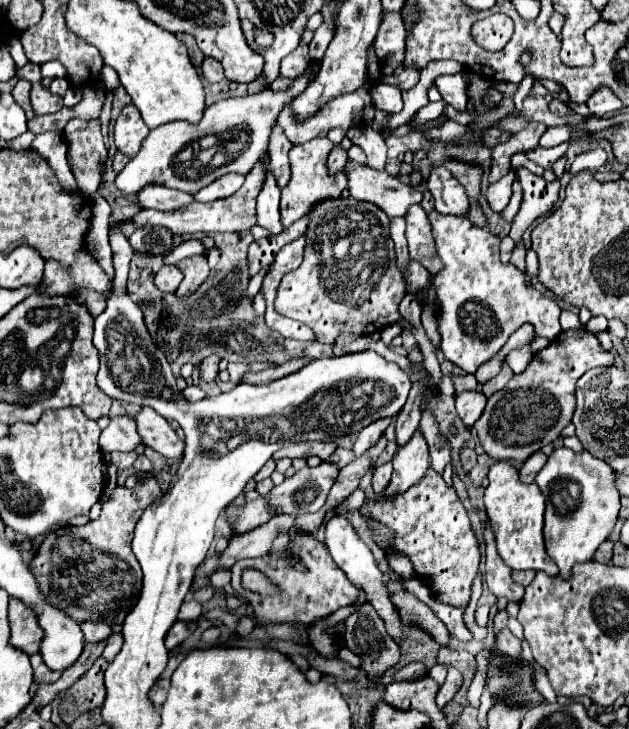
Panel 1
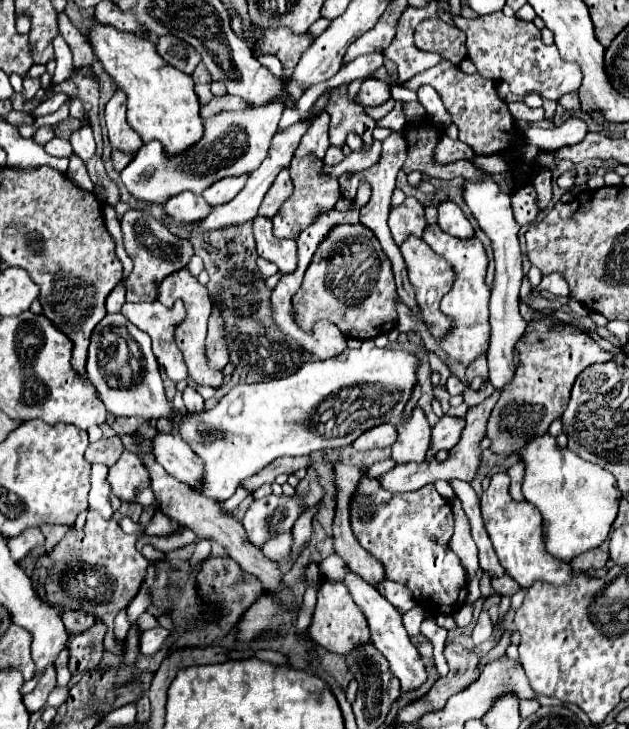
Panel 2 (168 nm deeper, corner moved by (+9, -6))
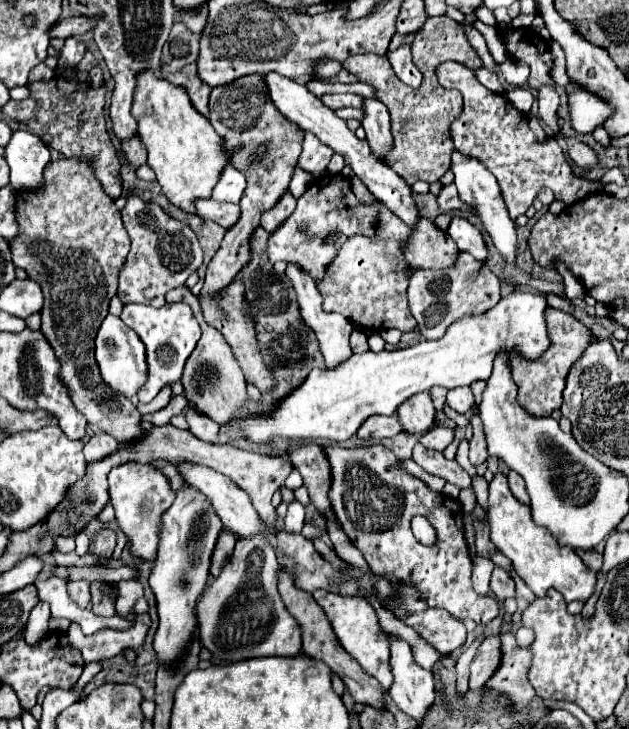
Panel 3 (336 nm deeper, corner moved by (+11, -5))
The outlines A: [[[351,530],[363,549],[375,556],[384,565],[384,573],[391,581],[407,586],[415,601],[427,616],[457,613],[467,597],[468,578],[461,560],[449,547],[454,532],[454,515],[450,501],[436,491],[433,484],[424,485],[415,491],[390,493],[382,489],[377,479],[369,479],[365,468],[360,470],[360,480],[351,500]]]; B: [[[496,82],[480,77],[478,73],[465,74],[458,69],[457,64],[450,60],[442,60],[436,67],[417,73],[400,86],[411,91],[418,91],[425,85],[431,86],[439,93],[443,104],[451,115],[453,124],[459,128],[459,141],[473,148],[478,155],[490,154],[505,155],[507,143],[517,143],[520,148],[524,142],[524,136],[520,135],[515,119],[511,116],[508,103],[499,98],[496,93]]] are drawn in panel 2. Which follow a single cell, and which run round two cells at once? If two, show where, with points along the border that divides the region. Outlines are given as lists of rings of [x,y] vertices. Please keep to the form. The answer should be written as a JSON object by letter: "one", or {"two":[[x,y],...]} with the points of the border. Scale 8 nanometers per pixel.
{"A":"one","B":"one"}

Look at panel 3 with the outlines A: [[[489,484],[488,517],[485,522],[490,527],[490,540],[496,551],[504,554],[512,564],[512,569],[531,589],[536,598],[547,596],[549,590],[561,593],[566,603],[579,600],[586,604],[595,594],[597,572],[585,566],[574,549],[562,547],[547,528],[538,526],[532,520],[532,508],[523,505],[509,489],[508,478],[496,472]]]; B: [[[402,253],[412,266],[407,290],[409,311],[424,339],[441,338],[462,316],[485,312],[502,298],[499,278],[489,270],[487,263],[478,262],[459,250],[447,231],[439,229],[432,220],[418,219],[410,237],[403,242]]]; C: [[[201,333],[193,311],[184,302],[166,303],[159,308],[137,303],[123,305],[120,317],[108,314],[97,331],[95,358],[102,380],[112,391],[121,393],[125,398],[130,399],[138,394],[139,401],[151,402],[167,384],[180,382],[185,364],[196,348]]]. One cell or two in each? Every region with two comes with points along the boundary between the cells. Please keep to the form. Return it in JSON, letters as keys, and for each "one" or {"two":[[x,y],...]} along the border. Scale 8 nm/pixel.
{"A":"one","B":{"two":[[461,250],[457,254],[455,262],[449,267],[440,269],[417,267],[412,269]]},"C":{"two":[[120,317],[136,333],[144,348],[146,378],[138,388],[138,393]]}}

